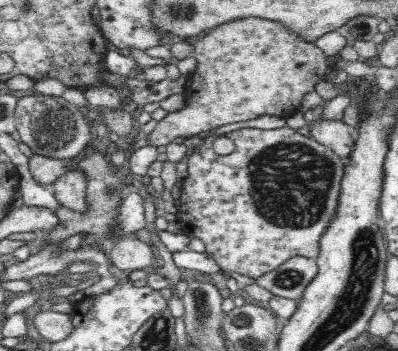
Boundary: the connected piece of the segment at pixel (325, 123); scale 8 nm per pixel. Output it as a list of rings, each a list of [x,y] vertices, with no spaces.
[[[321,119],[307,123],[310,135],[322,145],[332,148],[340,157],[348,157],[355,146],[353,128],[343,120]]]

